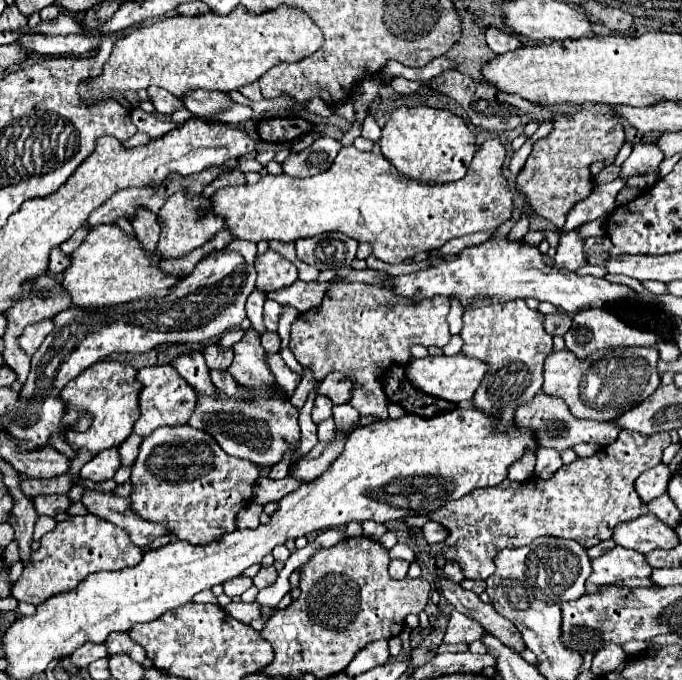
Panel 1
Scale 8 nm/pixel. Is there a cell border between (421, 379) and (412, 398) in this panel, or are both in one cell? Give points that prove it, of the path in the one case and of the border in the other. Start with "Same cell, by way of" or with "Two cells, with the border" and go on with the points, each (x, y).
Two cells, with the border (405, 367), (407, 380), (417, 390), (457, 405)

